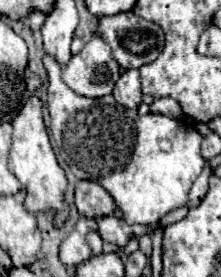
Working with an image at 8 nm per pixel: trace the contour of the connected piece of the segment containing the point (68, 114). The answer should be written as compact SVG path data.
M42 56L50 86L48 86L48 110L50 110L50 130L56 140L60 156L66 160L70 170L78 180L98 182L108 194L114 198L116 206L122 210L124 220L128 224L148 224L156 226L162 216L170 210L184 206L188 202L188 192L194 180L200 176L204 166L204 158L200 154L202 136L190 124L174 118L166 118L162 114L146 114L140 116L136 110L124 108L114 102L114 96L102 98L86 98L70 90L60 78L60 66L52 56Z

